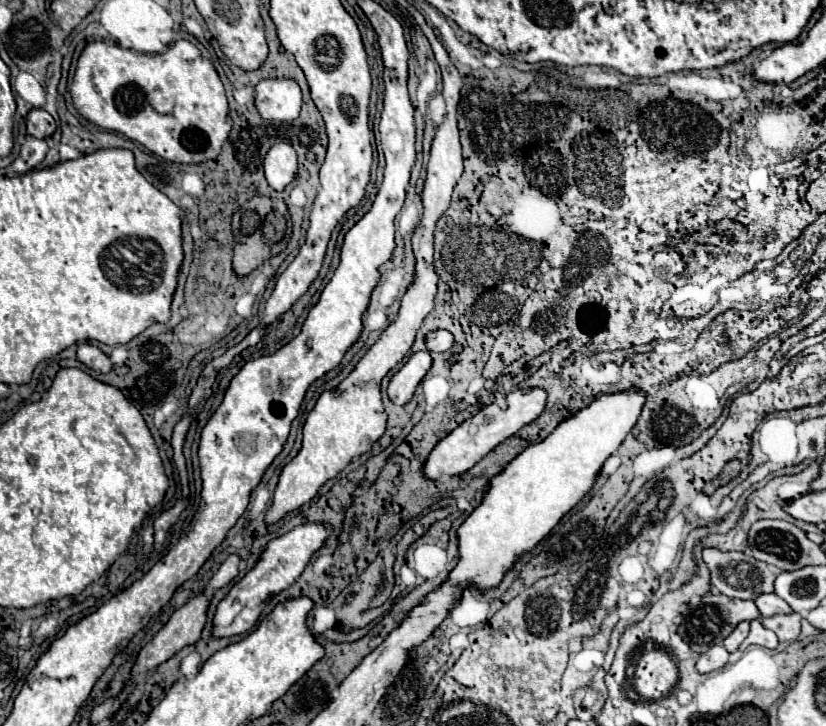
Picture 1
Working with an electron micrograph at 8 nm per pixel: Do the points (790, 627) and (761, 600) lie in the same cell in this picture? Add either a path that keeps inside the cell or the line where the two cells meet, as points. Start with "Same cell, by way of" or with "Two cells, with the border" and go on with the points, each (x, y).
Two cells, with the border (762, 618), (777, 615), (778, 613), (788, 614), (793, 612)

